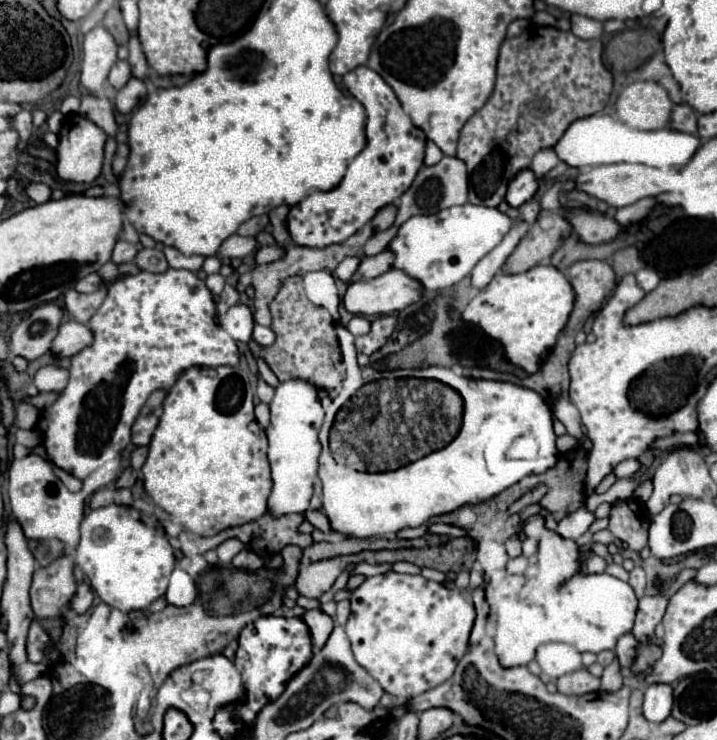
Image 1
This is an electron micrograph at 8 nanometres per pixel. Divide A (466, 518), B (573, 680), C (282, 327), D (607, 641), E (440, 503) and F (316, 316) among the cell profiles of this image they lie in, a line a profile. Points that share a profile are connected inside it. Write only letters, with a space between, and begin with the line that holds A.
A
B
C F
D
E

